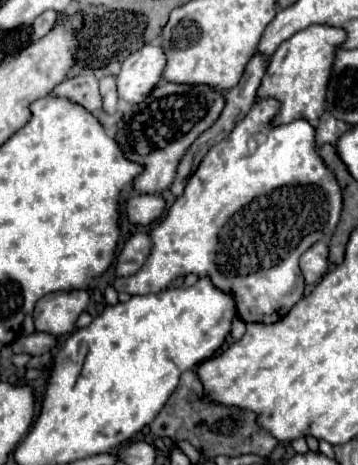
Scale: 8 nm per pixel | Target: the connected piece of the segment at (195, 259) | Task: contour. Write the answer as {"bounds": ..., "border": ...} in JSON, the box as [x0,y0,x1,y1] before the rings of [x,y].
{"bounds":[116,97,342,323],"border":[[[276,97],[260,99],[234,127],[234,131],[206,153],[196,173],[190,177],[184,195],[168,207],[166,219],[150,231],[154,243],[150,257],[136,275],[116,279],[116,291],[130,295],[158,293],[166,289],[170,281],[188,273],[196,273],[200,277],[210,275],[218,289],[234,293],[242,321],[274,323],[286,317],[286,313],[302,297],[296,291],[292,293],[292,285],[300,273],[298,259],[308,247],[312,247],[312,243],[328,239],[334,233],[342,213],[342,189],[334,171],[326,167],[322,157],[318,157],[316,129],[306,119],[274,125],[272,121],[278,111],[280,101]]]}

